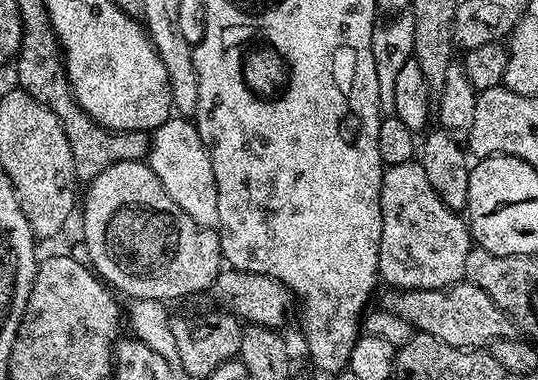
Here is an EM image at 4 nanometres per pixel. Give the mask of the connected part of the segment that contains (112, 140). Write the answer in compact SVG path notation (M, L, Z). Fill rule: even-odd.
M59 43L53 47L53 55L50 59L19 61L19 71L21 75L17 81L18 86L26 90L37 102L47 106L60 119L67 135L67 143L71 147L71 155L77 153L76 161L81 161L81 169L85 169L85 173L93 173L93 169L107 171L107 167L115 163L140 161L148 154L150 138L144 132L119 133L112 129L105 129L94 123L90 116L78 107L69 87L68 77L65 76Z

